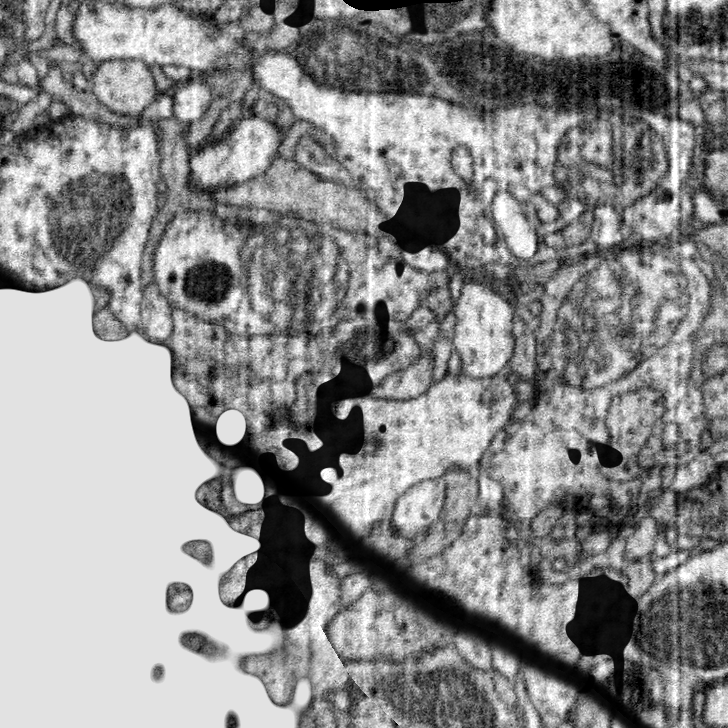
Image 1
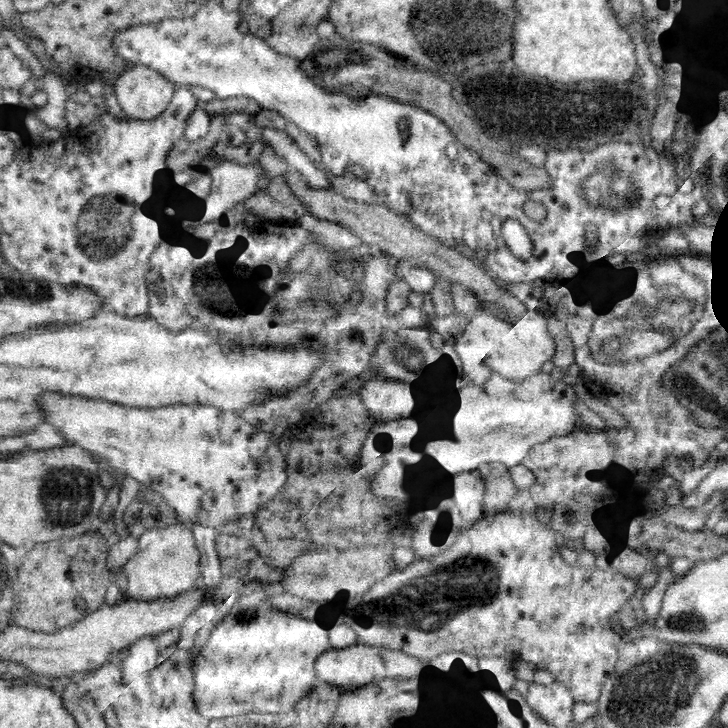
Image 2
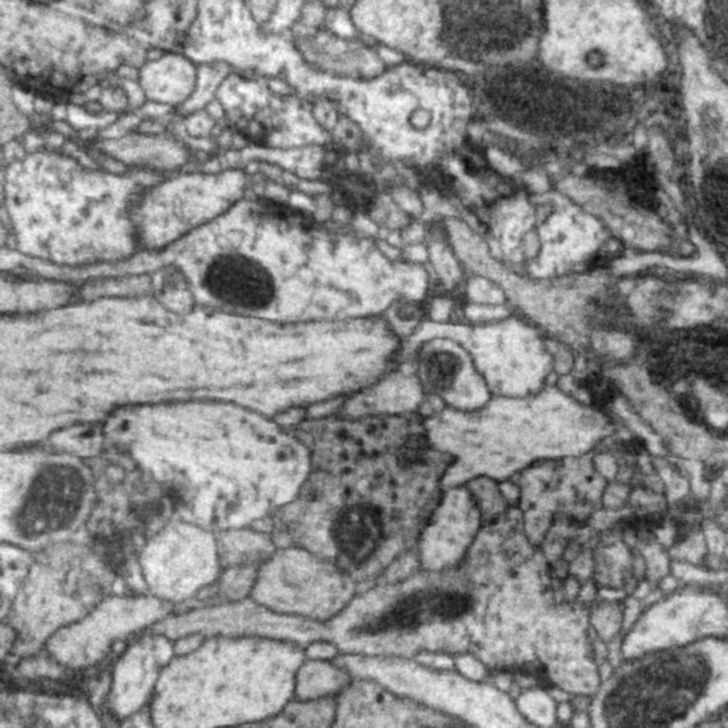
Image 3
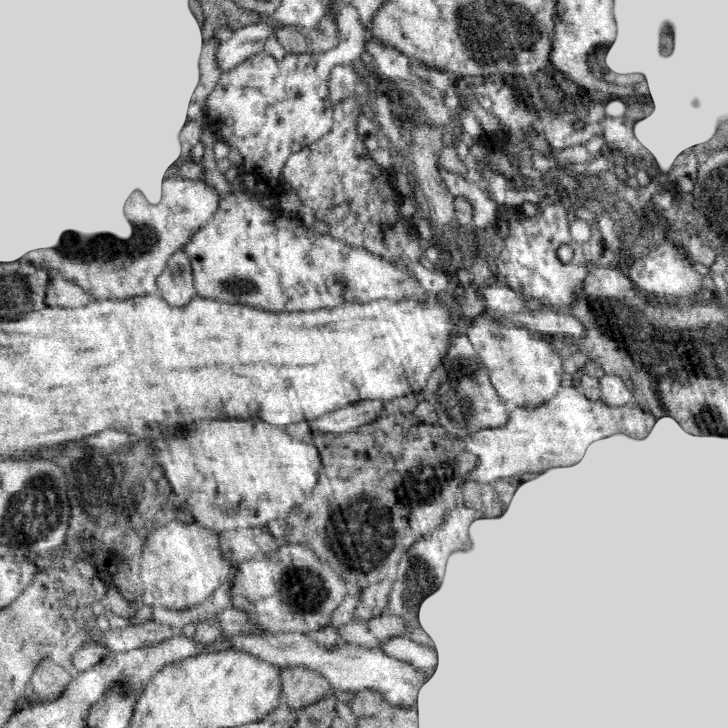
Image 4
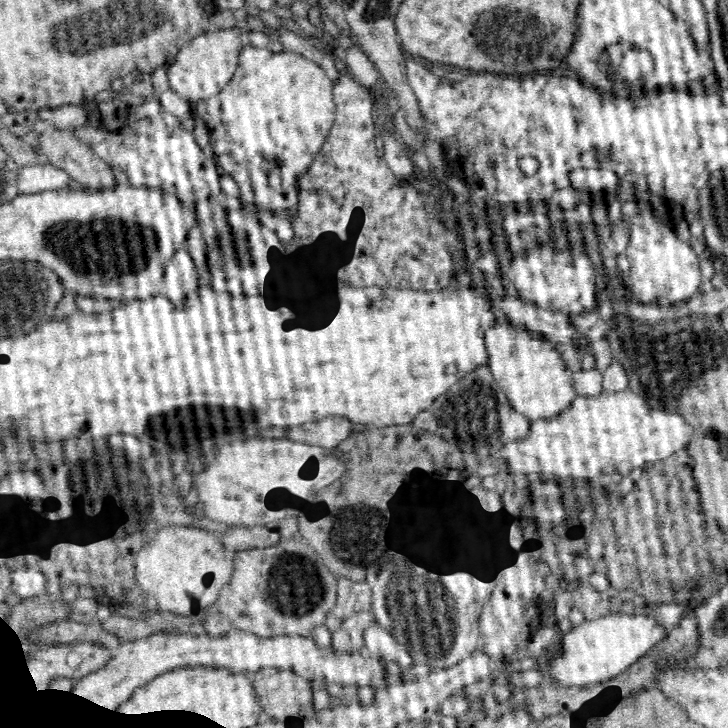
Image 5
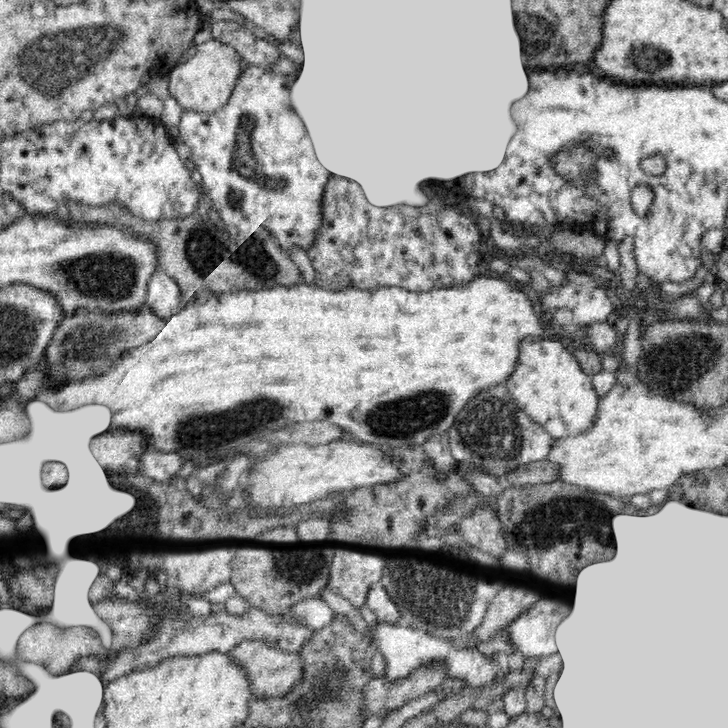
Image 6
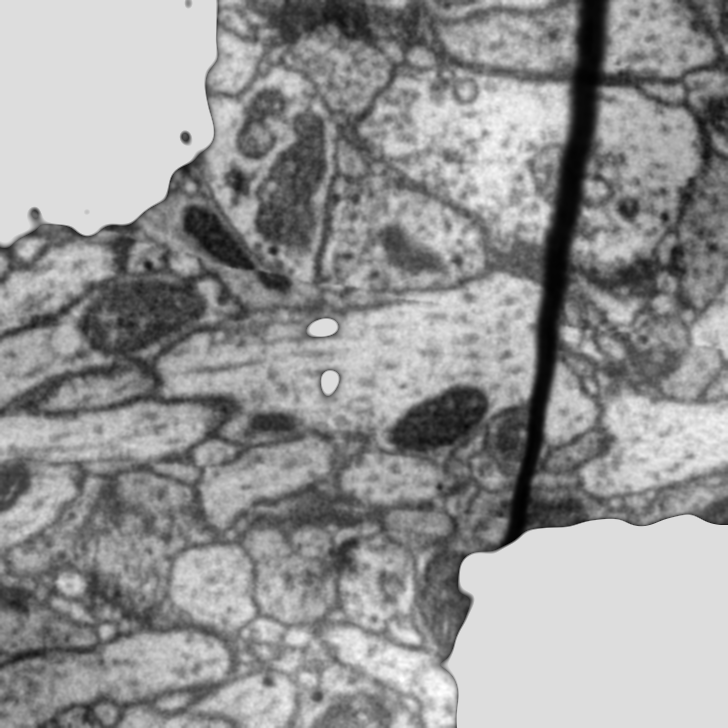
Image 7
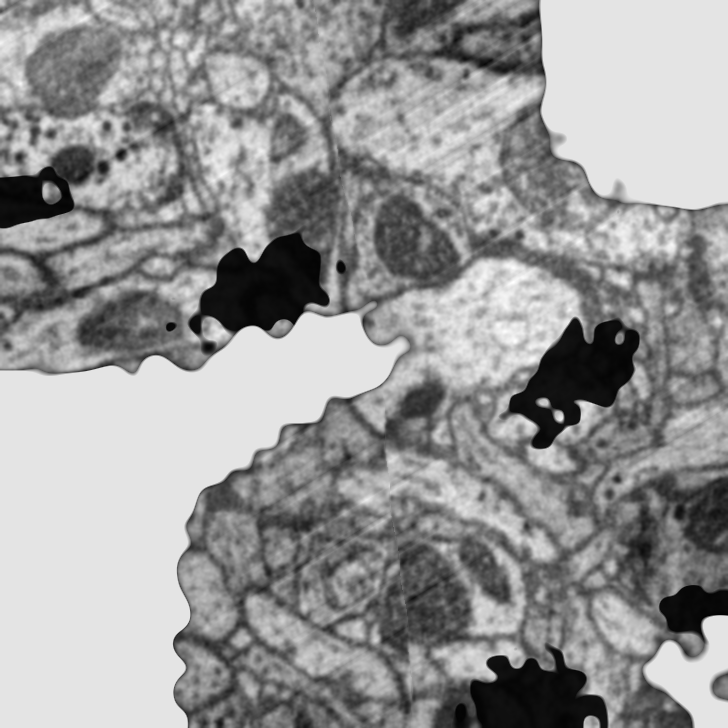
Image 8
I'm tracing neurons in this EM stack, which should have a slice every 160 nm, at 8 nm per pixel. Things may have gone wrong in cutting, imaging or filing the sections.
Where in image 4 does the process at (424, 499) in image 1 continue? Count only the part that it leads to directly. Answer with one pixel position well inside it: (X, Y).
(432, 577)

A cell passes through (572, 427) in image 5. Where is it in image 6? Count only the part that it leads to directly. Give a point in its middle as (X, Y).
(635, 441)

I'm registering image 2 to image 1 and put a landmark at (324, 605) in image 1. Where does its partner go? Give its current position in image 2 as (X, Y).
(328, 638)

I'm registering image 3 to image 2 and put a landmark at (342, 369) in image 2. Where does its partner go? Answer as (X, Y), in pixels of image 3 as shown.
(352, 360)

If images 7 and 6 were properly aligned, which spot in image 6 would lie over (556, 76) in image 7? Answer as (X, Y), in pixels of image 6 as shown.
(543, 70)

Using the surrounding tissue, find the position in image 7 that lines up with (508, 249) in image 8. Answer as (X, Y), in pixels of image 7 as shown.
(528, 263)

